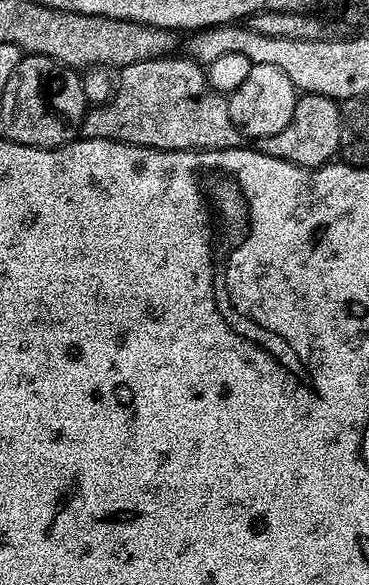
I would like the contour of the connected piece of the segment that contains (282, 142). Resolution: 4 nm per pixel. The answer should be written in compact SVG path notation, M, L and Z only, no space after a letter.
M303 94L294 107L294 117L290 123L278 134L258 141L259 152L303 169L316 169L319 165L329 164L340 152L340 108L337 102L326 95Z

